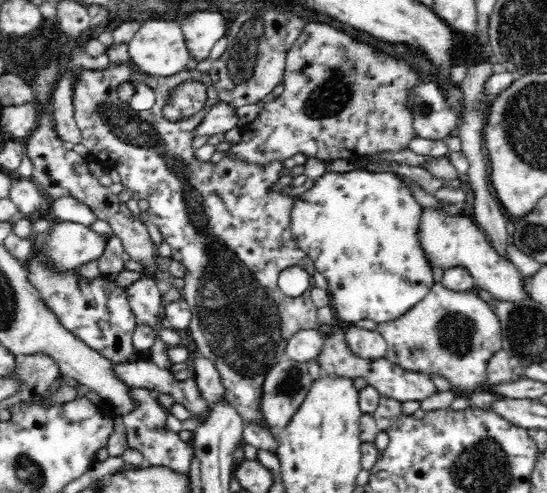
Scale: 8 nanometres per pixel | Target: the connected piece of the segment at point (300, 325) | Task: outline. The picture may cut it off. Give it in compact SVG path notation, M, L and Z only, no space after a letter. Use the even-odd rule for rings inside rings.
M128 60L127 63L120 63L118 65L111 63L109 68L105 70L81 70L75 84L72 85L73 90L73 119L81 131L82 144L87 148L90 154L90 158L94 159L97 162L100 162L103 166L107 167L109 170L115 169L120 174L121 183L129 188L132 192L137 192L139 198L149 201L149 208L146 210L146 214L149 216L149 220L157 226L159 232L162 234L165 242L171 246L172 258L179 261L185 267L185 274L183 278L185 279L185 286L181 292L181 298L185 299L190 306L192 312L192 319L190 320L190 325L188 326L188 334L190 334L189 345L192 347L192 350L195 353L202 355L205 358L214 362L216 369L221 375L221 380L225 389L225 396L228 401L242 414L244 420L249 423L255 422L256 424L265 425L265 419L259 411L259 398L261 398L261 388L263 380L269 372L270 368L273 368L274 364L277 364L277 361L284 356L284 350L287 340L293 336L296 332L300 330L307 329L317 329L317 307L311 301L311 290L316 288L315 280L313 279L313 274L315 274L316 266L313 262L313 259L304 251L301 250L301 247L298 245L298 242L295 239L295 236L292 231L292 208L296 203L296 200L300 197L300 194L296 197L289 196L285 192L271 192L269 188L281 178L281 170L283 170L284 162L275 160L267 162L267 164L253 164L252 162L241 161L239 159L233 159L231 156L225 156L223 161L217 162L217 164L212 164L211 161L200 162L195 158L195 148L193 148L193 139L197 137L196 130L201 124L204 116L211 106L217 102L219 99L215 89L215 84L213 83L212 78L208 73L201 73L197 69L188 71L187 69L183 72L179 72L174 76L161 77L161 76L151 76L141 71L136 71L135 65ZM123 82L130 82L133 84L145 83L149 88L153 88L155 92L156 100L153 108L149 110L133 110L130 108L130 104L123 102L119 98L119 92L117 88L123 84ZM189 82L197 82L203 84L206 87L207 100L205 100L203 108L199 112L193 113L193 116L188 116L183 118L183 120L172 121L167 120L164 115L164 106L170 101L171 95L179 86L183 86ZM289 266L300 266L303 270L306 270L309 275L311 275L311 285L309 290L301 296L291 297L287 296L279 289L278 286L278 276L281 270Z

